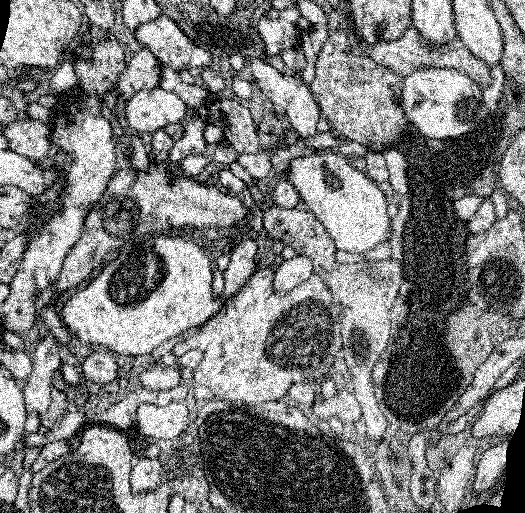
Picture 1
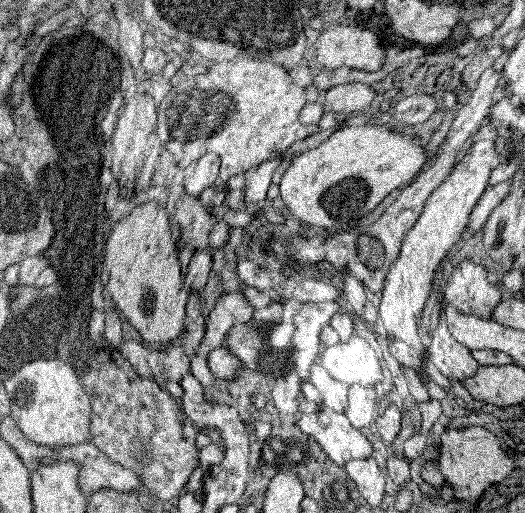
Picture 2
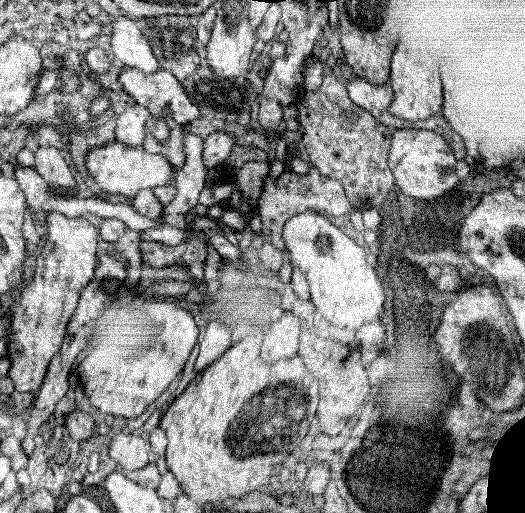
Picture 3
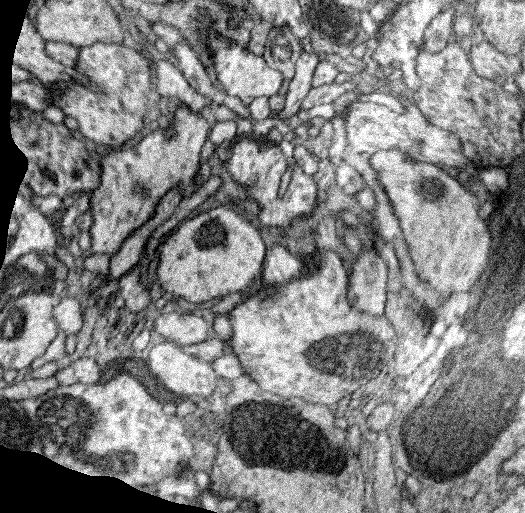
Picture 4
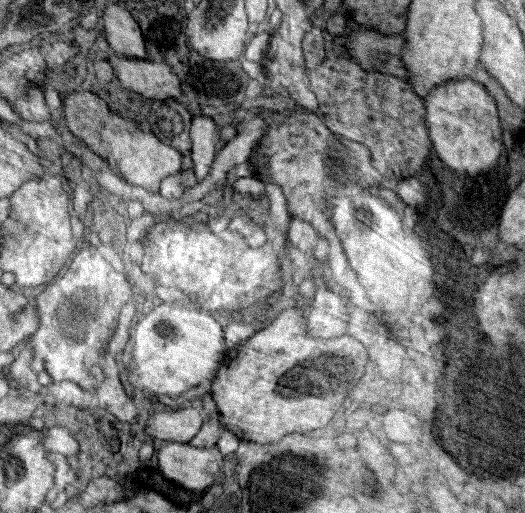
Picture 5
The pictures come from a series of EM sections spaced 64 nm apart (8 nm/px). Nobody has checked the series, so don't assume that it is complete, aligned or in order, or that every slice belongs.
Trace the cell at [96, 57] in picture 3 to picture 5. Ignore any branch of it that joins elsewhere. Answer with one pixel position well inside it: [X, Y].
[104, 73]

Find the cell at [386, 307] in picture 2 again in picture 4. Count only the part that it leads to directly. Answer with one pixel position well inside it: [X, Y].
[131, 186]

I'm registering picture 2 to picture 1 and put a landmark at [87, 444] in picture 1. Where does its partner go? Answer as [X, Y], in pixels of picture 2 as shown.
[448, 28]

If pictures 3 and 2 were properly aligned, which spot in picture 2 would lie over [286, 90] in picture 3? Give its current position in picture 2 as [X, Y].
[219, 471]

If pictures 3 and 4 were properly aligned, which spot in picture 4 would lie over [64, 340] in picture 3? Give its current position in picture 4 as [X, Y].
[146, 214]

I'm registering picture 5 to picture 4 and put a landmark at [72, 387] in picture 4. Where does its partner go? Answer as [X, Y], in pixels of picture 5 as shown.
[93, 509]

